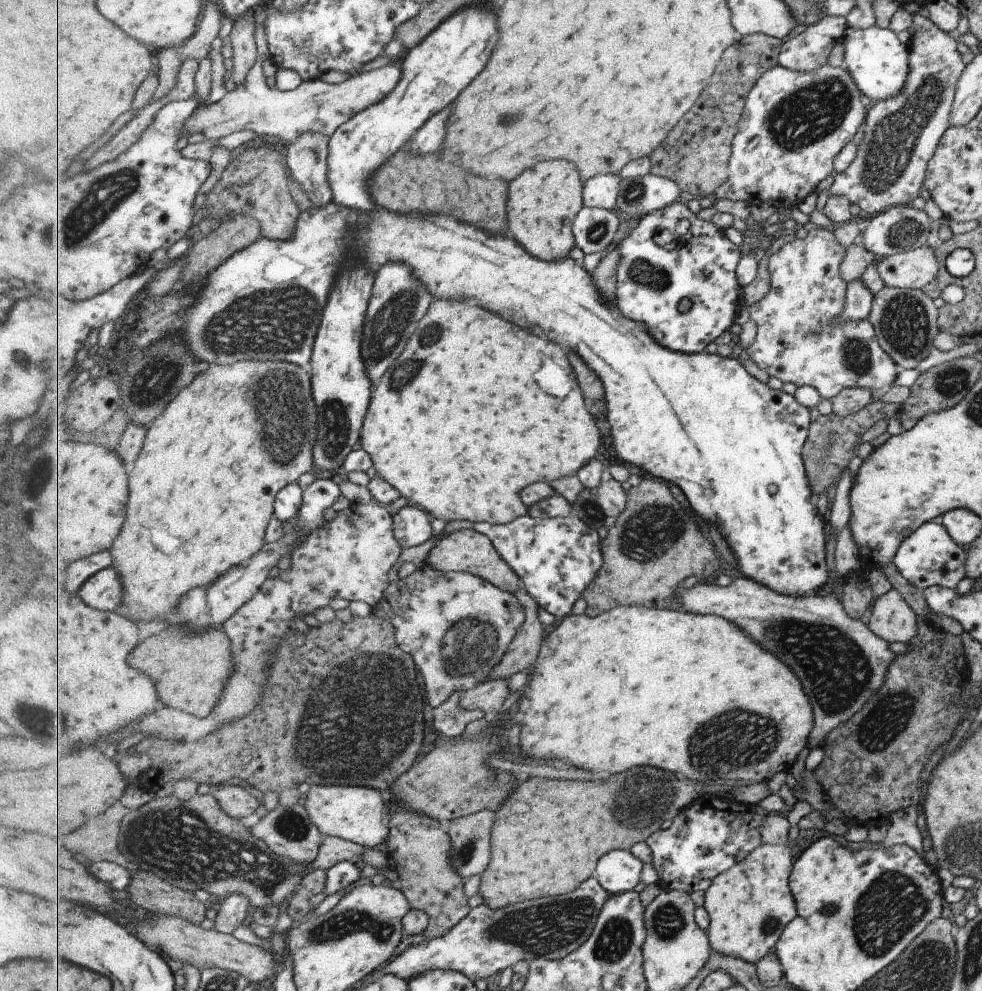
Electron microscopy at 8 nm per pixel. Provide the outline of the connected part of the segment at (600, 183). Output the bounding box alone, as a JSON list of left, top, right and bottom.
[584,173,621,210]

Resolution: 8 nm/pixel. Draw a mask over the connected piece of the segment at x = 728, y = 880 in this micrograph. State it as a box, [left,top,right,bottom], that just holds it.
[704,843,798,964]

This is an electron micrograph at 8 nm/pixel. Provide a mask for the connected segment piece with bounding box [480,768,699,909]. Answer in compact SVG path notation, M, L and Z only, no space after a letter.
M635 768L631 770L631 774L615 774L607 780L589 780L589 782L577 782L577 780L567 779L554 779L554 778L542 778L531 777L526 778L525 781L520 781L517 784L517 788L513 790L513 793L496 812L496 819L492 832L492 859L487 867L487 870L481 875L480 893L484 898L484 902L489 904L493 909L502 909L503 907L514 905L526 900L533 900L541 898L541 896L553 896L553 894L565 894L565 892L573 892L577 890L587 878L591 878L591 874L595 872L597 868L597 862L601 860L601 856L605 856L607 852L619 849L633 848L637 842L643 842L649 840L651 836L663 826L665 820L669 818L675 818L677 814L681 814L685 808L689 808L691 804L695 802L697 798L697 784L685 776L677 776L675 772L665 772L663 768Z

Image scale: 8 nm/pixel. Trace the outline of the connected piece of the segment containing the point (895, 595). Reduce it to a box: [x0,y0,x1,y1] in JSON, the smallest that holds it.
[867,588,917,644]

